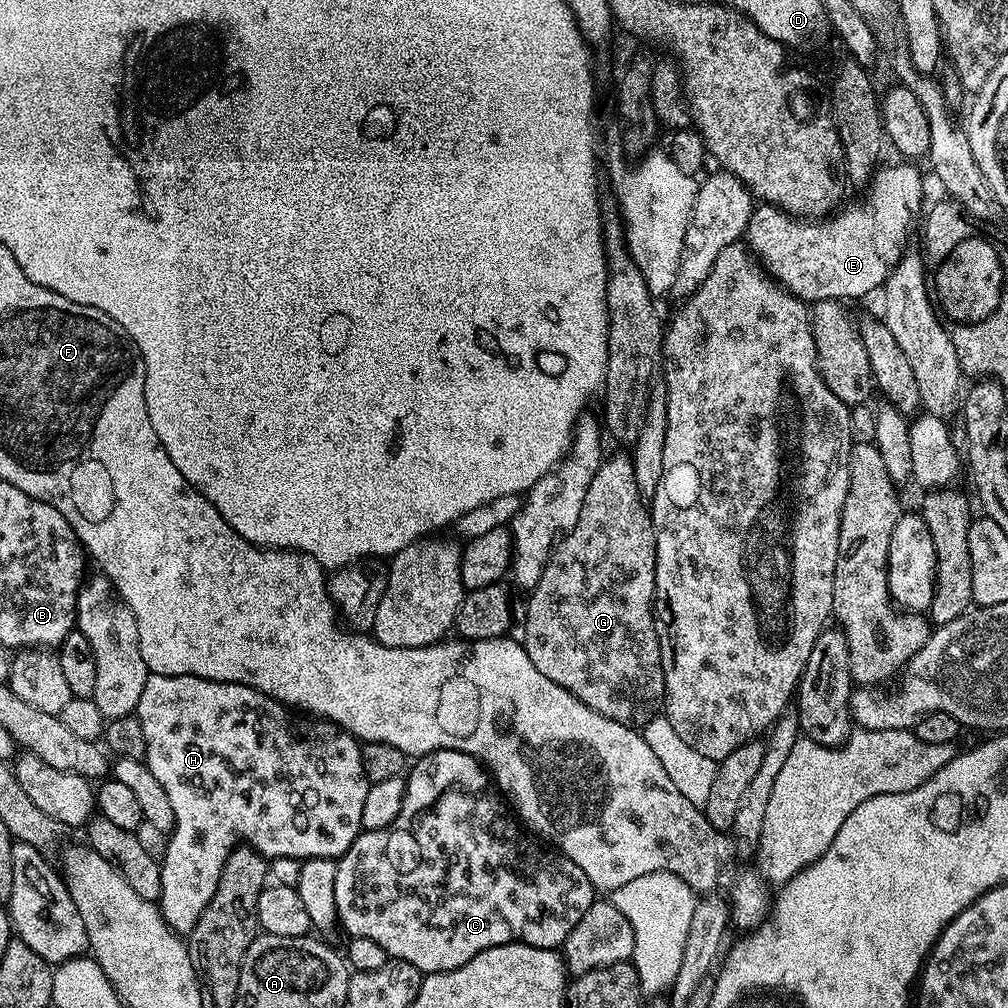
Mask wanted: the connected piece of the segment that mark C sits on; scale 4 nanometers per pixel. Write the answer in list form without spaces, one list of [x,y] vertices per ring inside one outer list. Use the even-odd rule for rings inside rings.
[[[440,748],[437,752],[421,756],[411,765],[407,773],[404,805],[398,818],[394,818],[394,822],[390,822],[384,828],[369,832],[361,831],[355,842],[346,849],[343,856],[339,857],[336,865],[336,914],[339,927],[345,928],[349,937],[361,936],[378,942],[378,946],[382,946],[382,950],[386,950],[391,959],[410,962],[410,966],[414,966],[421,974],[449,972],[470,962],[470,958],[474,958],[482,950],[490,950],[494,946],[503,944],[519,942],[535,948],[559,949],[592,905],[594,889],[590,878],[582,874],[582,866],[574,866],[574,862],[570,862],[570,858],[566,858],[559,850],[553,850],[539,839],[536,841],[531,838],[536,839],[525,831],[521,821],[510,811],[505,797],[496,787],[484,765],[470,753]]]

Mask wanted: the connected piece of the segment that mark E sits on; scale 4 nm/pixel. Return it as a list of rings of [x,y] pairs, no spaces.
[[[900,163],[904,164],[892,164],[884,169],[881,167],[875,173],[870,184],[872,193],[868,196],[868,202],[861,208],[845,207],[839,214],[823,222],[805,222],[803,219],[793,218],[772,204],[761,203],[753,207],[746,233],[748,251],[753,257],[758,258],[771,279],[775,280],[784,291],[791,292],[798,300],[840,302],[845,299],[843,296],[864,296],[875,288],[877,291],[905,251],[904,239],[908,236],[908,223],[912,220],[912,212],[908,208],[914,207],[920,200],[919,170],[912,165],[915,163]]]

